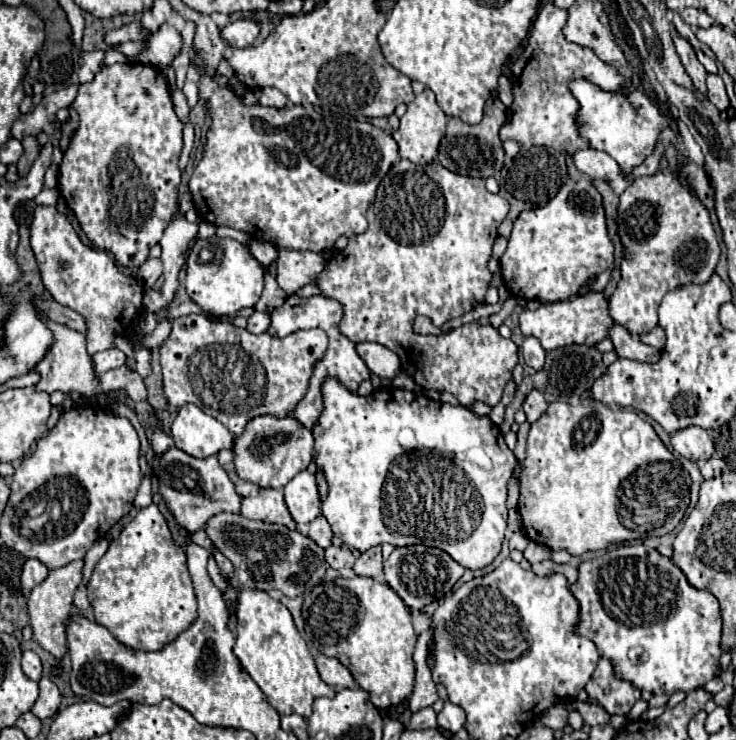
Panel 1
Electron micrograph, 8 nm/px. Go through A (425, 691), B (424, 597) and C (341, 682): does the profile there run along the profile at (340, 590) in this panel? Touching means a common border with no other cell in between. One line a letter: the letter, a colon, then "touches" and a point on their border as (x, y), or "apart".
A: touches (414, 666)
B: touches (399, 597)
C: touches (341, 664)

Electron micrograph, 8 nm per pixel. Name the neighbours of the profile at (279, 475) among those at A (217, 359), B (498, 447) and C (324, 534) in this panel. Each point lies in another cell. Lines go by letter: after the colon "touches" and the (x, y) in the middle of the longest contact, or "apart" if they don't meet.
A: touches (260, 416)
B: touches (313, 446)
C: apart

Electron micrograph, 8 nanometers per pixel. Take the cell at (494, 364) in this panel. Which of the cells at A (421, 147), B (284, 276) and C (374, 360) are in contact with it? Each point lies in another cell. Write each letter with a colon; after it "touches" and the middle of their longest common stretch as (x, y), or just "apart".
A: touches (417, 163)
B: touches (321, 271)
C: touches (387, 348)

